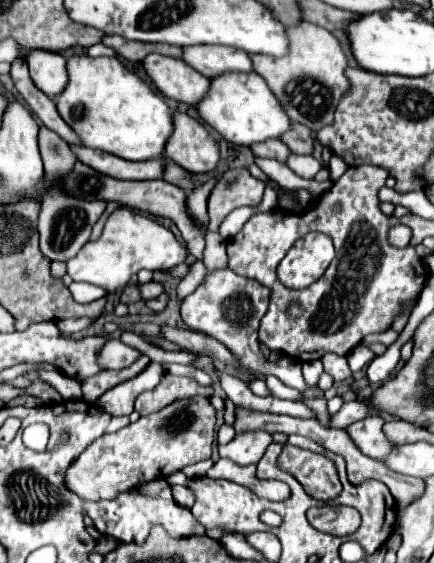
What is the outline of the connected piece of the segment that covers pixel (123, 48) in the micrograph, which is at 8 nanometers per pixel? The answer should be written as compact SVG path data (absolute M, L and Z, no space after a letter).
M105 36L103 44L119 52L119 56L131 60L131 62L141 62L147 54L163 54L171 58L181 58L181 48L171 46L171 44L143 44L143 42L133 42L133 40L123 40L121 36Z

